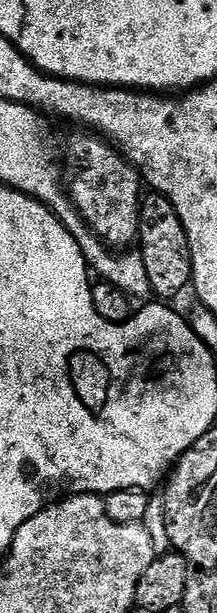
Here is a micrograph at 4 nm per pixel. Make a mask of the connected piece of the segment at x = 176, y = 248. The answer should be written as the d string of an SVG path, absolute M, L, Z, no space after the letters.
M150 193L143 198L138 218L137 246L148 273L150 290L155 296L170 301L173 295L180 294L185 287L187 290L193 284L192 249L188 245L188 233L184 233L184 221L180 221L180 213L176 213L176 205L172 205L168 197Z

